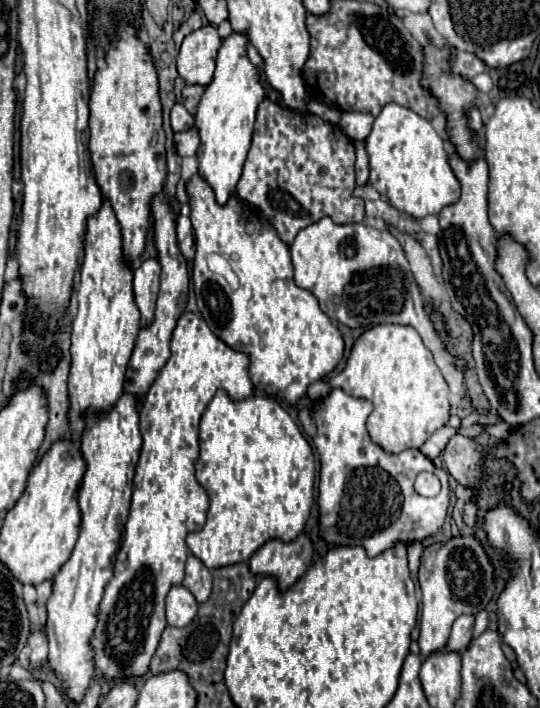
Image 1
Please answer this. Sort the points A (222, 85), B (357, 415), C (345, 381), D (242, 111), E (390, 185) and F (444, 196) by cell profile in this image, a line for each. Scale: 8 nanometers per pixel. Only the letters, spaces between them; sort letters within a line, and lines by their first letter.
A D
B
C
E F

